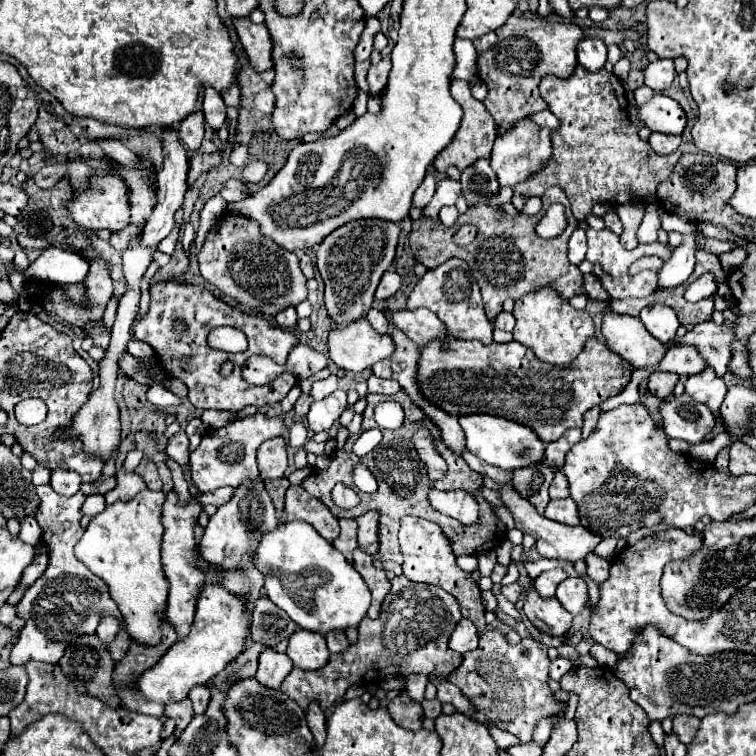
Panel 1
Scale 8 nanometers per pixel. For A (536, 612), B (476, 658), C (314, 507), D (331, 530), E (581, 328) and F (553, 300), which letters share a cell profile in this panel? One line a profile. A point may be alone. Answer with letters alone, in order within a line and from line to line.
A
B
C D
E F

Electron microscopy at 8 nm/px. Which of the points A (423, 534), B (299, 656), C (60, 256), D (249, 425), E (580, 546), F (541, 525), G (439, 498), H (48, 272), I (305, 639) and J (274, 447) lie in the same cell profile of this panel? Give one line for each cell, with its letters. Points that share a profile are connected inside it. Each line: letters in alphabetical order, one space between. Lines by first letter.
A
B I
C H
D
E F
G
J

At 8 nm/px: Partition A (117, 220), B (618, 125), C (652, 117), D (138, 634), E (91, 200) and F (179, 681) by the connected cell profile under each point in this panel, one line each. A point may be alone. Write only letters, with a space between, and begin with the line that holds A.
A E
B
C
D
F

